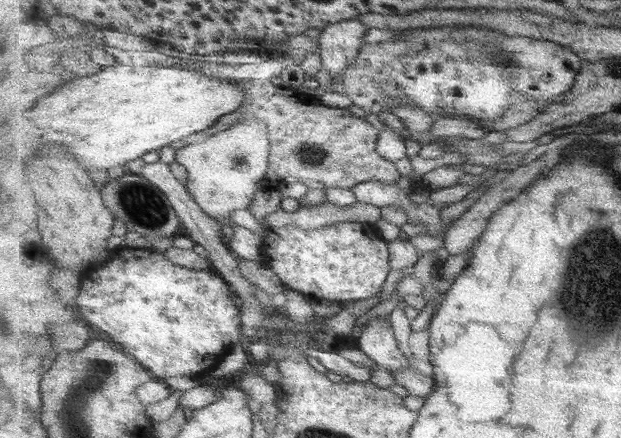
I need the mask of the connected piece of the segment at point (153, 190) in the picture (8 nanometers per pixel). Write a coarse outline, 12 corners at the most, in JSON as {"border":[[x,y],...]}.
{"border":[[141,174],[110,179],[106,206],[129,231],[178,236],[167,193]]}

